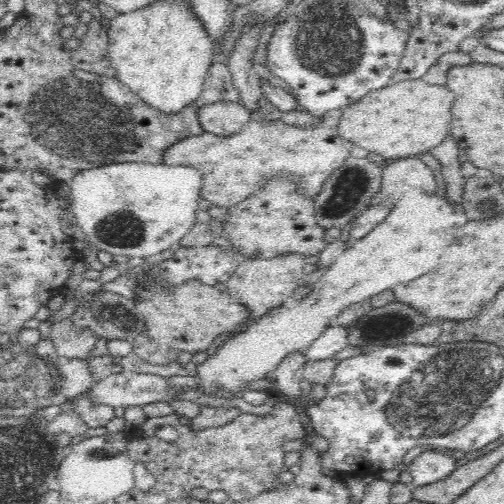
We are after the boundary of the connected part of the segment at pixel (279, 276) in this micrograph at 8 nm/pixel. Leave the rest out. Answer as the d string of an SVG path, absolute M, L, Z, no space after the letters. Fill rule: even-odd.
M287 253L272 259L247 258L241 266L236 268L232 278L227 281L226 290L234 292L232 294L234 300L238 300L245 307L248 306L252 318L260 318L270 308L291 303L291 296L295 288L306 279L303 275L304 265L306 265L304 259L304 255L296 253Z

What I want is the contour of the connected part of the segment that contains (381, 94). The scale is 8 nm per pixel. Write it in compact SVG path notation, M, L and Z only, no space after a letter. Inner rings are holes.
M403 80L370 92L343 109L338 125L340 136L352 144L376 152L387 161L416 157L442 144L448 136L454 94L446 86L432 86L424 80Z

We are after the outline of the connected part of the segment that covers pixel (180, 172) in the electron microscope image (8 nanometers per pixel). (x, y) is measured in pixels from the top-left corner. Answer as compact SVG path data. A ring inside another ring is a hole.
M116 163L79 172L71 185L72 222L86 234L86 243L112 255L146 259L179 243L194 228L201 197L202 173L195 167L150 163Z

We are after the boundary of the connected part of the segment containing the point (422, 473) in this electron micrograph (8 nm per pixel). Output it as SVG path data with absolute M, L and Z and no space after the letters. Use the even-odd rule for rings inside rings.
M426 450L417 456L408 470L413 477L412 487L434 484L456 470L456 459L438 451Z

